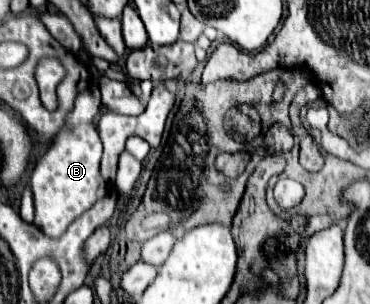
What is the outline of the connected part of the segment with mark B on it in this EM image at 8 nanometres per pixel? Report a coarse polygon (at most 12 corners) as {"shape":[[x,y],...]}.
{"shape":[[98,86],[31,174],[35,226],[61,238],[107,194]]}

